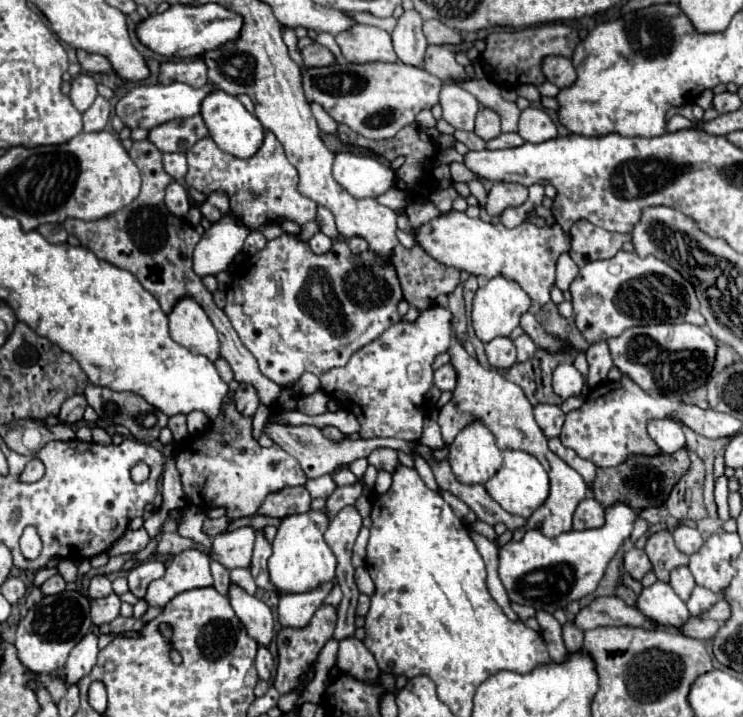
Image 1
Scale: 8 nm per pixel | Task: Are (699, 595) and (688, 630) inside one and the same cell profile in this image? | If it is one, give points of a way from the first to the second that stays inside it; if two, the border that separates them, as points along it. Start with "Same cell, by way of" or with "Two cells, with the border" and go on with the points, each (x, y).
Two cells, with the border (691, 617), (701, 617), (705, 612), (708, 612), (711, 608), (713, 608), (713, 606), (721, 598)

